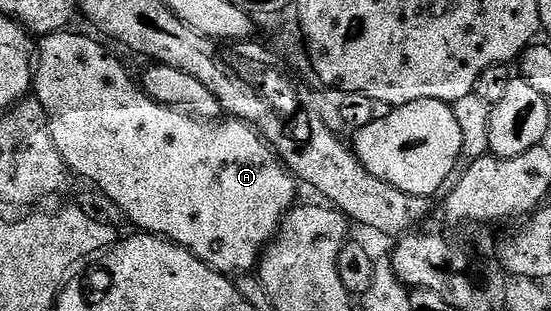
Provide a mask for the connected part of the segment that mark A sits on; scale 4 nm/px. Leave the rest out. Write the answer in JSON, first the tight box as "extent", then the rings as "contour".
{"extent":[32,33,299,276],"contour":[[[70,33],[48,34],[37,43],[36,69],[32,87],[33,97],[37,98],[46,113],[46,123],[50,125],[50,135],[54,146],[60,152],[69,173],[79,174],[80,177],[87,178],[92,185],[99,186],[126,213],[127,220],[139,231],[156,234],[160,238],[166,238],[178,246],[183,246],[185,250],[195,254],[201,262],[208,264],[220,274],[237,276],[253,271],[259,265],[266,247],[275,241],[282,219],[294,209],[299,201],[299,183],[294,175],[282,165],[278,155],[270,147],[270,143],[258,133],[256,127],[249,126],[248,123],[241,122],[238,118],[226,116],[221,120],[203,120],[184,110],[175,110],[173,106],[162,106],[154,98],[149,98],[135,79],[134,82],[130,79],[130,74],[122,67],[121,60],[113,58],[97,42],[99,41],[97,37],[94,39],[86,34]]]}

